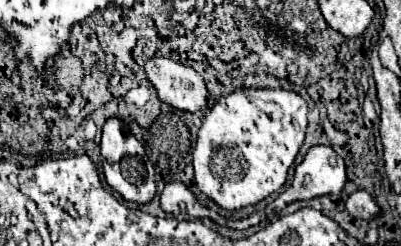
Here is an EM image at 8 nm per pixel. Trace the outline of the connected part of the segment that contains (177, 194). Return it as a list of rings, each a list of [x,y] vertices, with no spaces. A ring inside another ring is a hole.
[[[168,183],[164,187],[164,191],[162,191],[160,203],[162,203],[164,213],[188,215],[194,209],[196,199],[194,199],[194,195],[190,193],[190,189],[184,183]]]

